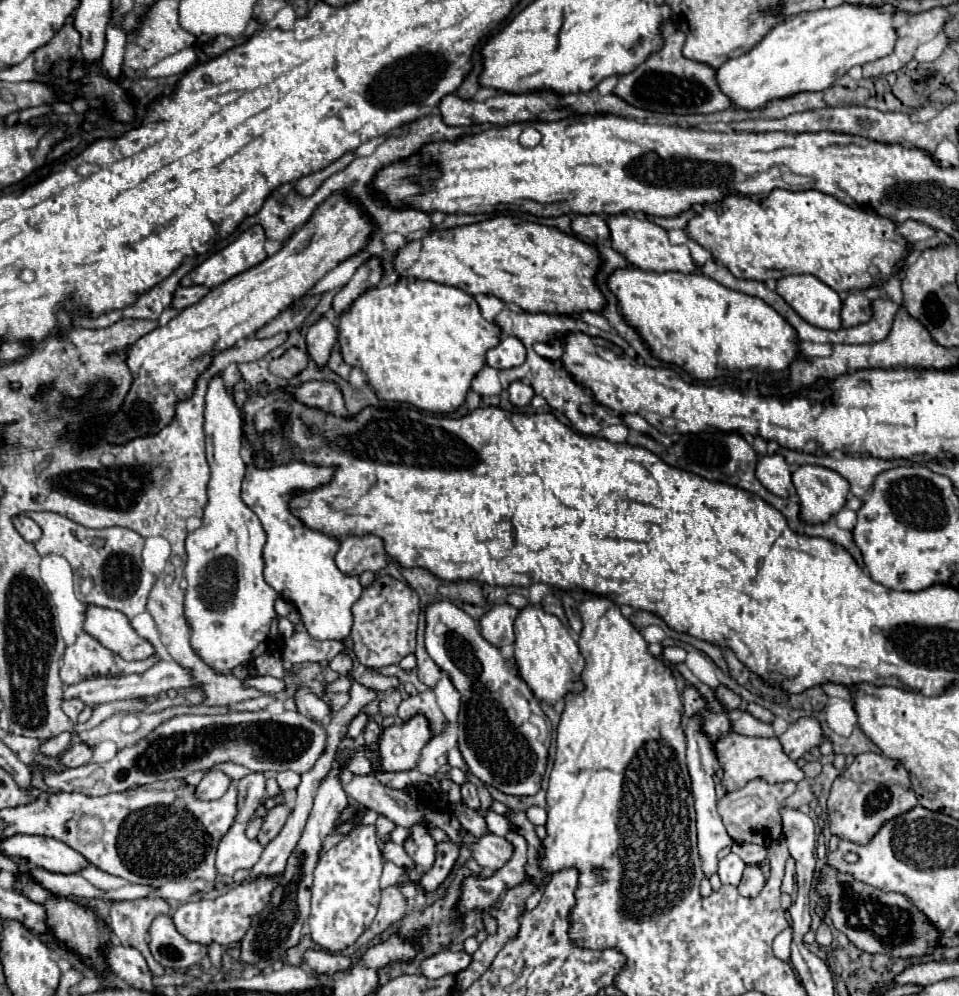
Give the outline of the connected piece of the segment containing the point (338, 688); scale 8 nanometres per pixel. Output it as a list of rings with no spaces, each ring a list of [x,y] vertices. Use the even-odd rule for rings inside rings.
[[[340,676],[330,685],[324,685],[325,693],[349,692],[350,689],[351,683],[346,676]]]

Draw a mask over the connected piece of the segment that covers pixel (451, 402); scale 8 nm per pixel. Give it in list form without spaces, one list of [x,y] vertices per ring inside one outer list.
[[[410,278],[392,286],[370,288],[338,318],[342,358],[346,364],[360,368],[368,376],[378,398],[408,402],[420,410],[436,414],[448,414],[464,402],[472,378],[486,364],[486,350],[498,346],[498,342],[496,326],[482,318],[480,308],[470,294],[430,280]]]

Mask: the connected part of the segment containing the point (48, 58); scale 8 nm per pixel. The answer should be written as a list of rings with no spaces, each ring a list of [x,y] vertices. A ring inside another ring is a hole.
[[[64,24],[64,28],[58,30],[48,44],[44,44],[42,48],[38,48],[34,52],[34,56],[36,56],[36,64],[34,64],[36,72],[46,76],[46,72],[50,68],[50,62],[74,58],[76,52],[78,52],[78,44],[80,44],[78,30],[72,24]]]

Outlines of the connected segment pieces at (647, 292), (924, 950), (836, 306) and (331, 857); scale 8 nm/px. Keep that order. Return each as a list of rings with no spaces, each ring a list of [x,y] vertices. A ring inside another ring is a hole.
[[[640,268],[616,270],[608,280],[610,290],[618,296],[622,314],[642,334],[650,352],[670,364],[684,368],[696,380],[712,380],[728,370],[738,370],[744,380],[758,380],[760,372],[786,374],[790,360],[800,356],[800,340],[794,336],[794,328],[774,312],[764,300],[746,296],[730,290],[704,274],[682,274],[682,272],[652,272]]]
[[[830,866],[822,868],[822,884],[818,886],[818,892],[830,900],[830,918],[834,926],[864,952],[910,958],[928,954],[936,948],[938,930],[930,926],[926,916],[916,910],[902,894],[880,892],[854,880],[850,874],[836,872]]]
[[[786,276],[778,280],[776,292],[812,326],[826,330],[842,328],[842,298],[816,276]]]
[[[360,824],[334,848],[330,848],[314,870],[310,934],[316,944],[326,950],[344,950],[372,924],[380,902],[382,850],[376,826]]]

